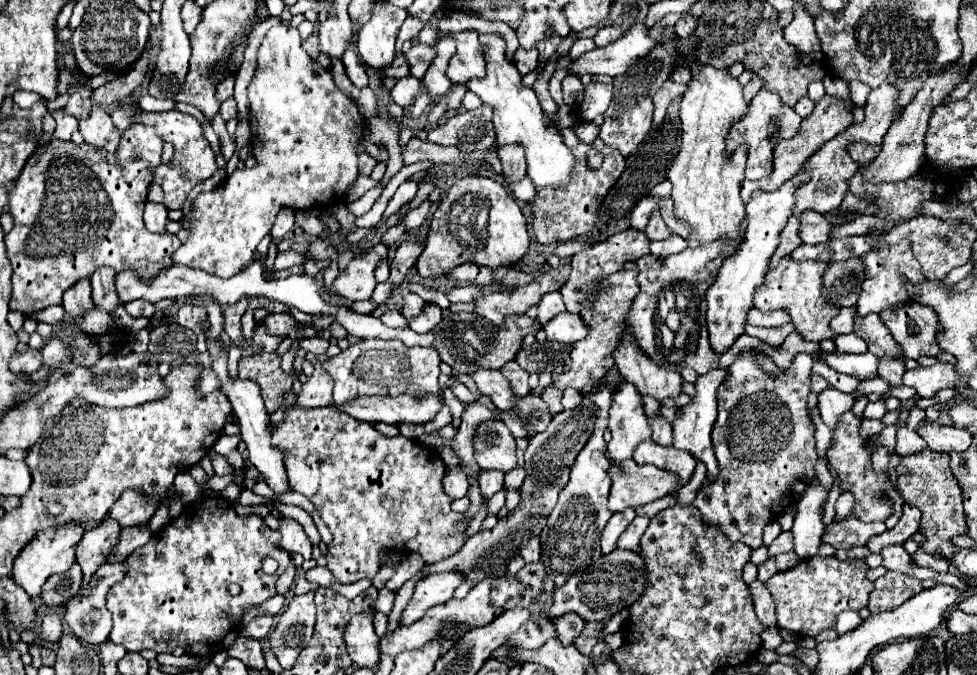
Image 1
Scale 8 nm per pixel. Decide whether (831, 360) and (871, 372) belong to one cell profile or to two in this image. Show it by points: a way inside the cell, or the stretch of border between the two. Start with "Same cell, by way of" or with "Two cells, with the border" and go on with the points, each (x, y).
Same cell, by way of (851, 362)

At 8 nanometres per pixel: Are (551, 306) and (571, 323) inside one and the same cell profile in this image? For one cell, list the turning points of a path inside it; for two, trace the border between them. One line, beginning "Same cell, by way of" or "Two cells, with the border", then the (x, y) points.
Two cells, with the border (542, 327), (545, 327), (555, 316), (558, 316), (561, 312), (566, 311)

